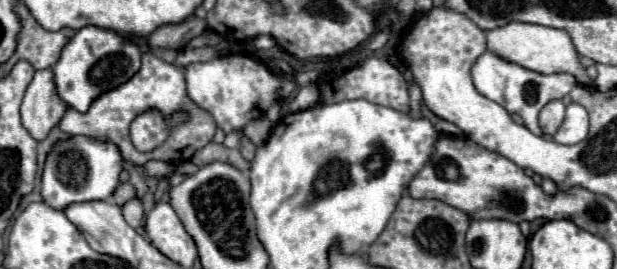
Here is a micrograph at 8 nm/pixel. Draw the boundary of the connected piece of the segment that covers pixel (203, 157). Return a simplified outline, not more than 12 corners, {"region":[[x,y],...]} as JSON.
{"region":[[214,142],[192,156],[192,164],[226,162],[242,172],[250,170],[236,148]]}

